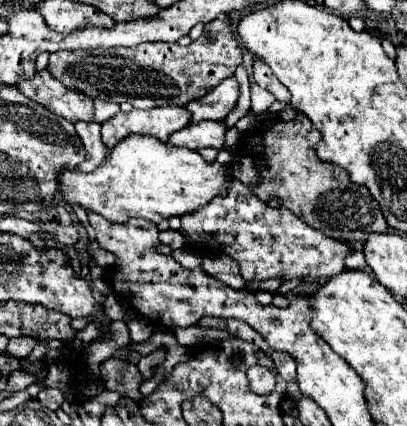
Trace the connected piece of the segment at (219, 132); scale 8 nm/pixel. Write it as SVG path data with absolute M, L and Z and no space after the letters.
M201 121L191 127L179 129L177 133L171 133L167 145L173 147L187 147L191 151L197 151L201 147L223 147L223 135L225 135L225 125L221 121Z

